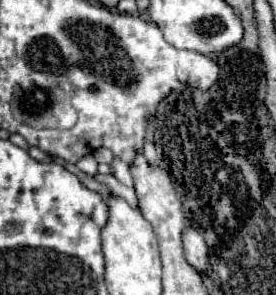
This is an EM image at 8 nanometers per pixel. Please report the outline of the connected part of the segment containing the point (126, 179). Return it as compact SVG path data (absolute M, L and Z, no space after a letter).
M115 158L113 164L111 164L111 174L125 186L133 186L133 178L131 178L131 172L129 172L129 166L123 164L123 160Z

